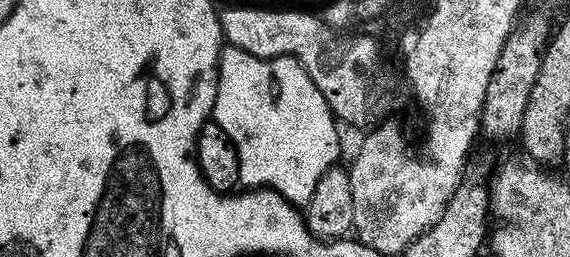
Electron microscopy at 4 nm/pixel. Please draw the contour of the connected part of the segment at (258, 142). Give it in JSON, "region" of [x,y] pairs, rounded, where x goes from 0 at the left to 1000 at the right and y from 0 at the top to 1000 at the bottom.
{"region":[[[484,218],[461,241],[405,249],[388,230],[379,288],[379,409],[372,451],[411,553],[421,634],[421,716],[437,735],[475,732],[495,770],[521,802],[539,798],[565,677],[591,634],[596,607],[596,514],[565,350],[551,335],[544,288],[512,218]]]}

